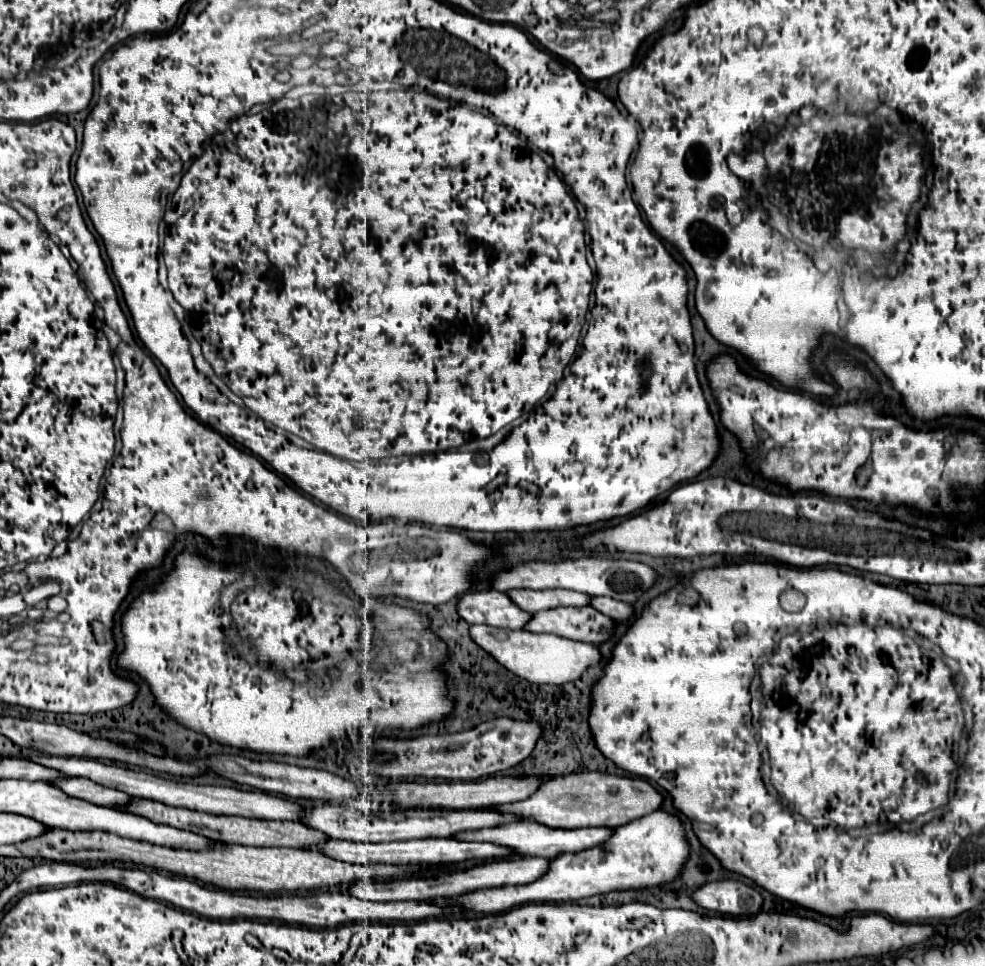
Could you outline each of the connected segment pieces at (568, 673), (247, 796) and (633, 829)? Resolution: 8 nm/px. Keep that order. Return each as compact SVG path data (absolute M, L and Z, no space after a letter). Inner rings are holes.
M472 625L470 627L472 641L490 653L500 665L504 665L514 675L530 681L530 683L550 683L564 685L568 681L580 679L592 663L600 661L600 651L596 645L578 643L570 639L562 639L558 635L546 633L530 633L530 631L512 631L512 629L496 629L490 625Z
M30 755L28 761L40 763L44 767L50 767L54 771L64 771L68 777L86 777L94 783L100 783L104 787L112 787L118 791L124 791L132 797L152 799L160 801L164 805L172 807L186 807L194 811L204 811L212 815L240 815L240 817L254 817L254 819L280 819L280 821L294 821L300 815L304 815L304 809L292 801L274 797L270 793L262 791L240 791L234 787L220 787L220 785L194 785L194 783L178 783L164 779L160 775L152 775L146 771L130 771L116 765L100 763L98 759L78 759L78 757L48 757L48 755Z
M654 811L650 815L644 815L642 819L636 819L634 823L616 827L610 839L606 839L606 843L602 845L578 853L556 855L554 859L550 859L548 871L534 883L482 889L460 897L434 899L434 903L454 903L454 899L458 899L458 903L466 903L466 907L470 907L470 913L502 913L526 903L562 903L602 895L608 891L654 887L676 879L686 857L688 843L684 839L682 823L674 815Z

